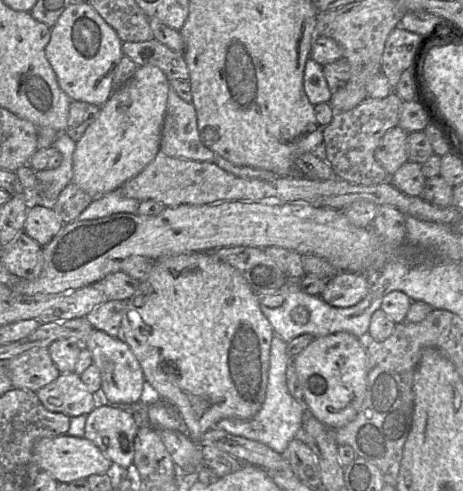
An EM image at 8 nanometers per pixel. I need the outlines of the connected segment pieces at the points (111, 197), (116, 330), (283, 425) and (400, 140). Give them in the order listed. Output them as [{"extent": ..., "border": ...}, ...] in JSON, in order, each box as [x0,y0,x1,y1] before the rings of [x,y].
[{"extent":[77,188,140,220],"border":[[[118,188],[113,192],[94,198],[77,220],[94,220],[118,213],[137,214],[139,205],[140,201],[125,197],[122,190]]]},{"extent":[86,300,126,338],"border":[[[106,300],[96,306],[86,318],[96,329],[121,338],[121,321],[126,306],[123,300]]]},{"extent":[213,334,306,455],"border":[[[275,334],[271,342],[266,397],[261,409],[250,419],[225,418],[218,421],[213,428],[235,436],[259,441],[284,455],[290,441],[295,437],[301,437],[301,429],[306,414],[304,403],[294,398],[287,386],[286,371],[290,362],[290,357],[287,354],[287,342]]]},{"extent":[375,126,408,177],"border":[[[399,126],[394,127],[385,133],[375,151],[375,158],[388,177],[408,161],[407,137],[405,130]]]}]

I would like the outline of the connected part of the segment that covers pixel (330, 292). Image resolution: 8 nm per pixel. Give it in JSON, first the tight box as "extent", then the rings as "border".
{"extent":[320,271,370,307],"border":[[[340,271],[327,280],[320,296],[331,306],[351,307],[366,297],[370,283],[365,273]]]}

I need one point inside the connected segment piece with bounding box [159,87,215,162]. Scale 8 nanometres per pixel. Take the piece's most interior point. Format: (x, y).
(180, 138)

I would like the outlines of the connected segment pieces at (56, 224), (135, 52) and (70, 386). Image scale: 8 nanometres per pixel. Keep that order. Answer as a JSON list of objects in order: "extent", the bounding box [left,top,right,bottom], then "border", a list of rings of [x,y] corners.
[{"extent":[24,204,64,246],"border":[[[41,204],[28,206],[24,232],[40,246],[47,245],[63,226],[64,222],[51,207]]]},{"extent":[123,39,189,80],"border":[[[156,39],[144,42],[123,42],[123,55],[138,67],[155,66],[168,80],[188,80],[189,71],[183,54],[177,53]]]},{"extent":[36,372,100,417],"border":[[[75,372],[60,374],[36,394],[47,410],[69,417],[88,415],[100,402]]]}]

